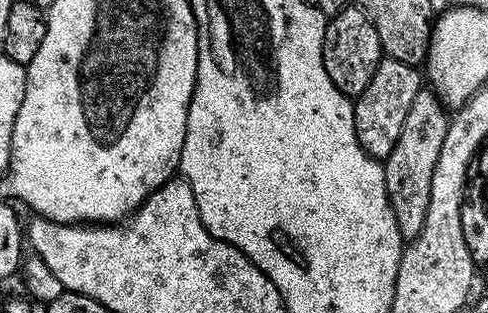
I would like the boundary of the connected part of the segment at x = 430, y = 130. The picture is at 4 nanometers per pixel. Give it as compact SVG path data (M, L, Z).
M423 88L415 96L411 112L407 112L407 124L395 144L389 158L384 159L385 183L389 189L389 205L398 220L417 218L424 220L431 202L432 176L447 141L451 121L450 111L438 100L429 88Z

